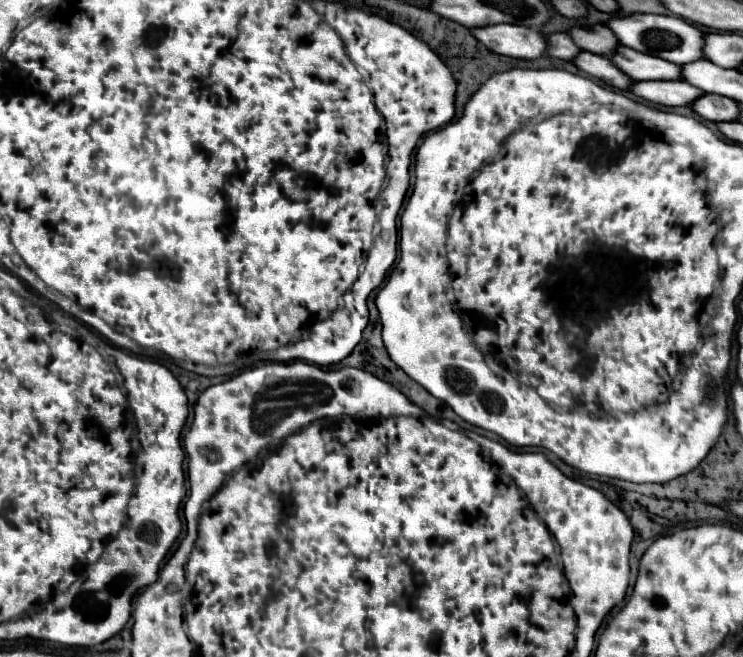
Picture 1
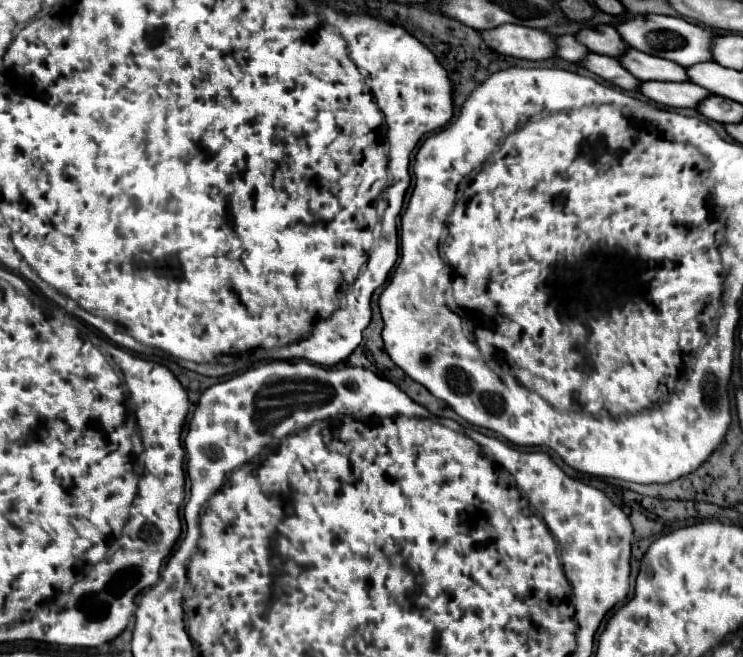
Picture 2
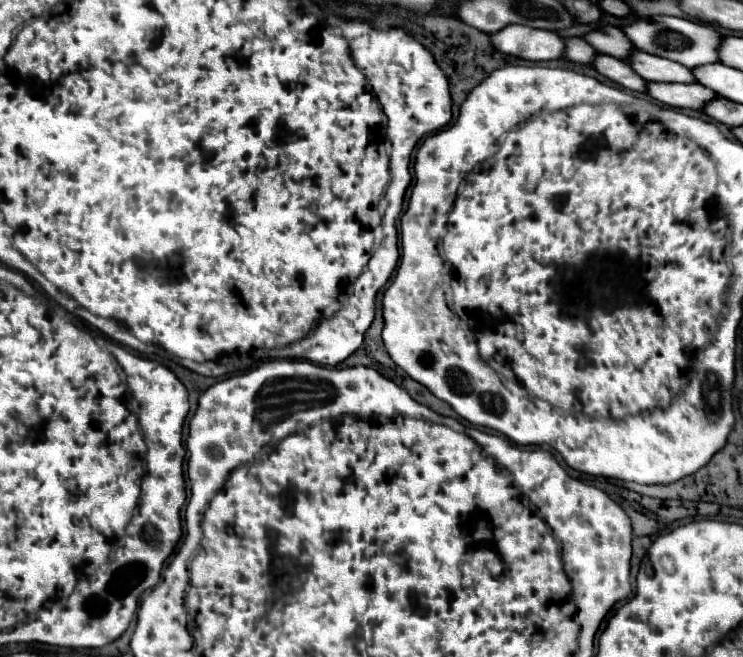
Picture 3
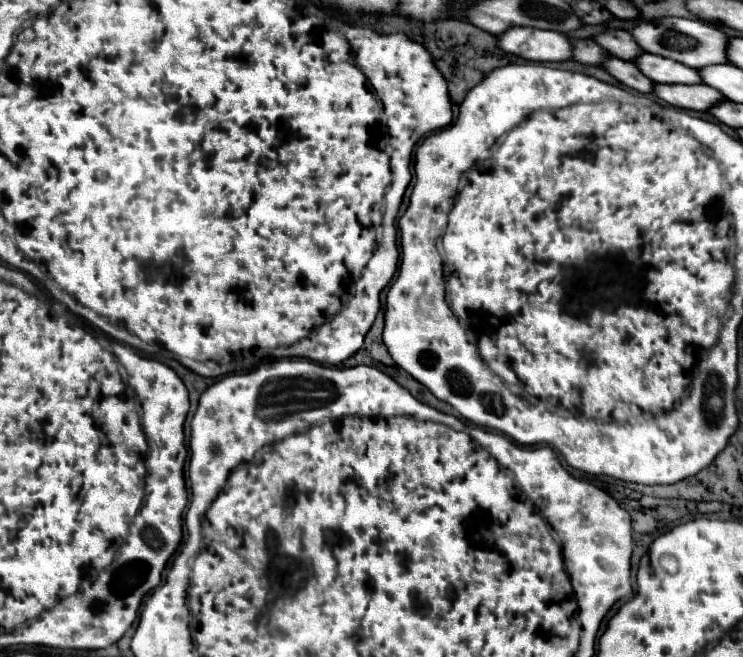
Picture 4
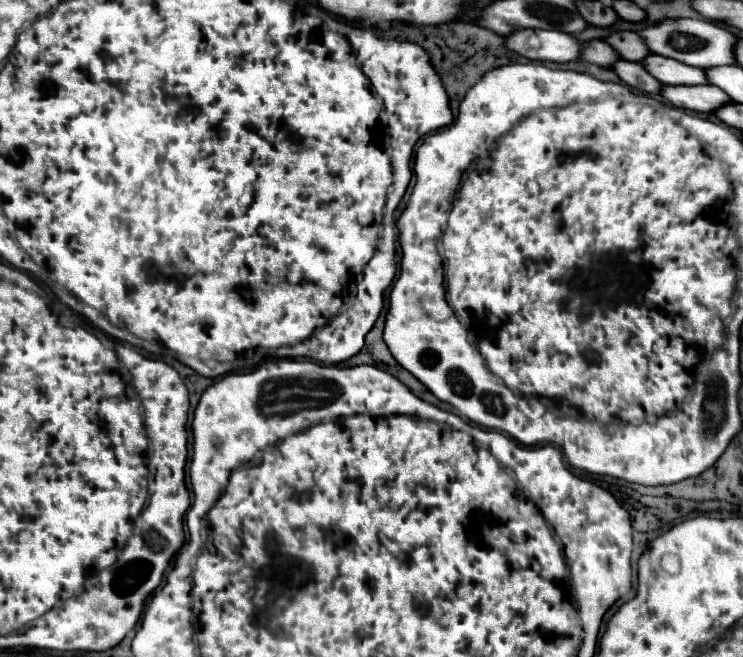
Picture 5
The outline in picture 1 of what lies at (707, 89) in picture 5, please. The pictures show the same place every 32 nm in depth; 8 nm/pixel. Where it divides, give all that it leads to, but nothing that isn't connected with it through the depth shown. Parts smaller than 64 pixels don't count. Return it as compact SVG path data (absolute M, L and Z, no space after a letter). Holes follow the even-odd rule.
M658 80L658 82L634 82L632 92L644 100L662 106L690 106L704 96L700 88L686 84L686 80Z

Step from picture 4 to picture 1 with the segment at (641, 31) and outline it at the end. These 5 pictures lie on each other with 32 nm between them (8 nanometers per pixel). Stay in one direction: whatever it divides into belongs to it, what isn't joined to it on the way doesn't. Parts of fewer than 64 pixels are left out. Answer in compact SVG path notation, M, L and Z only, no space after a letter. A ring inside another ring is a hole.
M632 14L632 16L624 16L624 18L614 16L608 22L608 26L614 30L620 44L630 46L638 52L646 52L650 56L664 58L678 66L706 58L706 56L702 56L702 44L706 42L704 40L706 32L696 28L694 24L688 24L684 18L678 18L678 16L656 16L656 14Z

